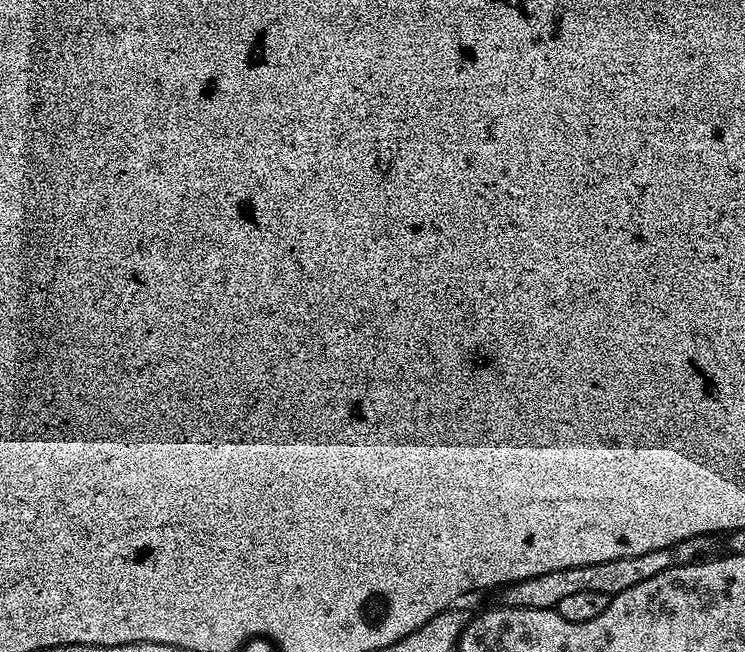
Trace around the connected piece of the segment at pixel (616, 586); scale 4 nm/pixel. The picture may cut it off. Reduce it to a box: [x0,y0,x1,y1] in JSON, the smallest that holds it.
[503,535,712,608]

